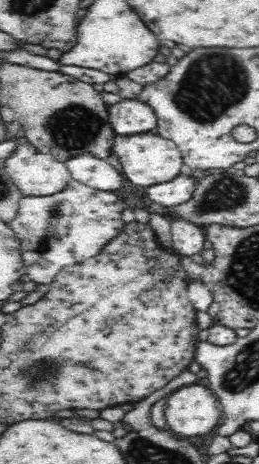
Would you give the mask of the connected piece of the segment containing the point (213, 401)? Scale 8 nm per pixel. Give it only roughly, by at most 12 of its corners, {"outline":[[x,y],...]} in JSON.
{"outline":[[206,386],[164,399],[176,435],[214,434],[221,409]]}

